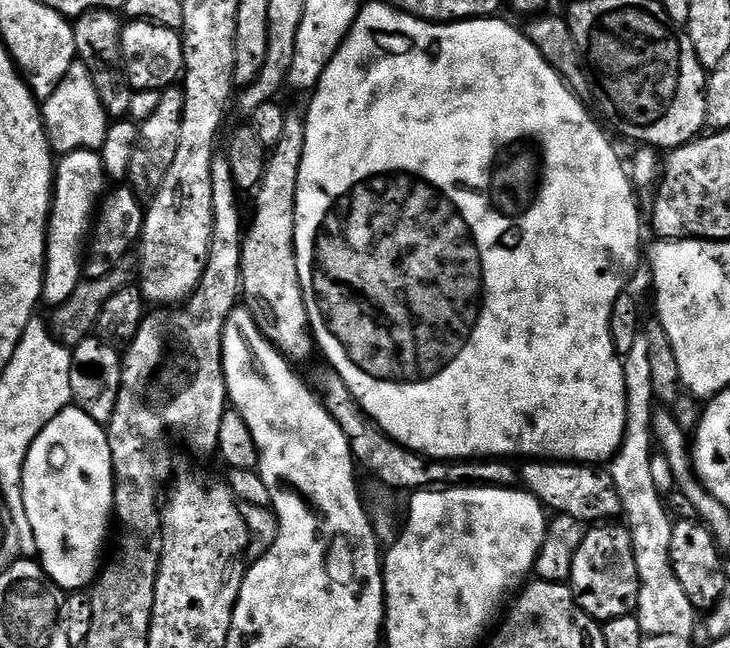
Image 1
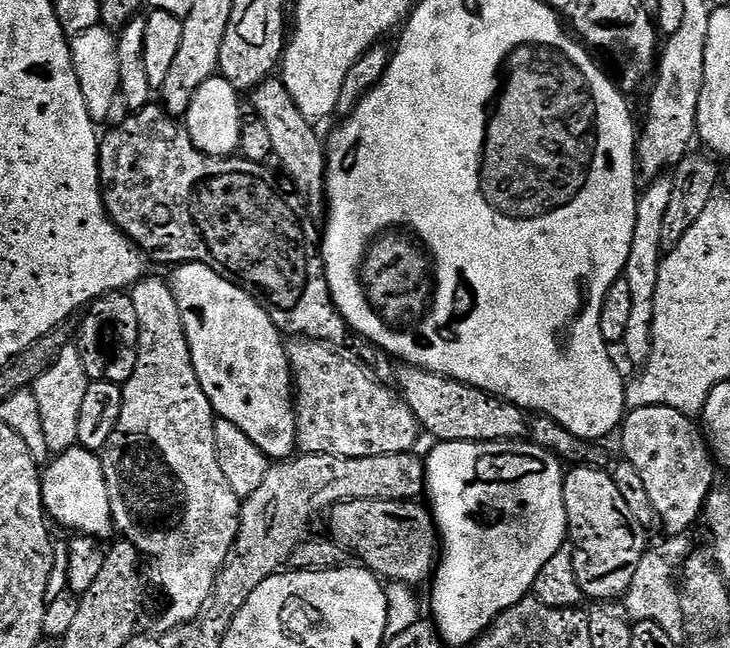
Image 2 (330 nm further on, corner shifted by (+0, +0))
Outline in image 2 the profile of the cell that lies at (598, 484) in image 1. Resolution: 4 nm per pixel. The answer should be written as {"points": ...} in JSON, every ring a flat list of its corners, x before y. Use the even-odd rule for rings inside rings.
{"points":[[401,363,395,369,394,384,399,395,404,397,406,406,410,406,416,415,421,429,427,435,429,432,436,442,448,446,492,446,497,442,520,440,529,435,530,424,525,409,509,400,501,400,499,396,489,396,469,384,452,380,449,376]]}

